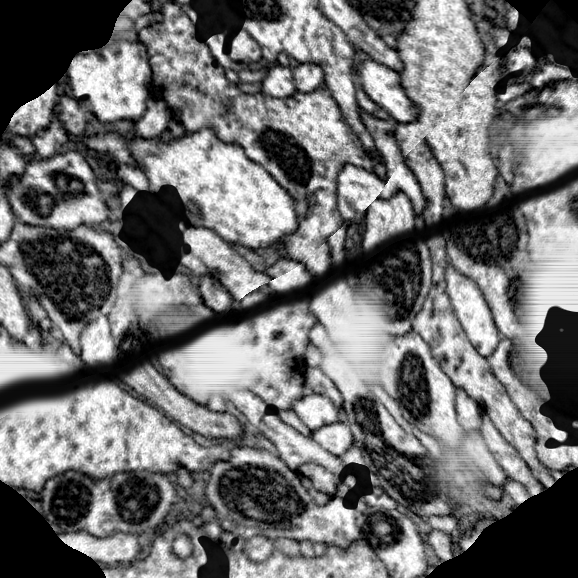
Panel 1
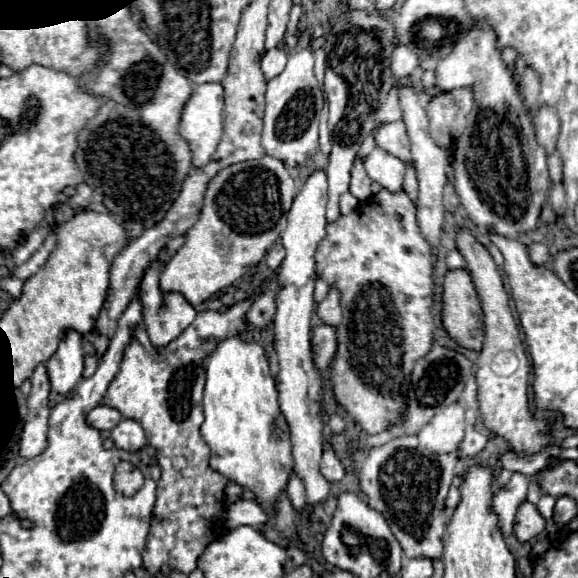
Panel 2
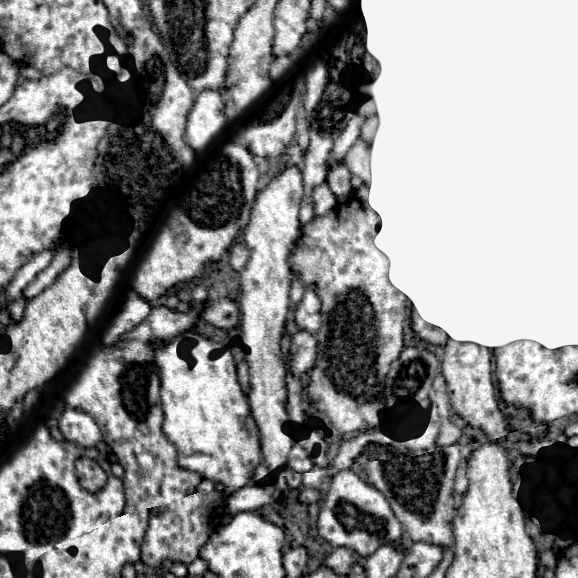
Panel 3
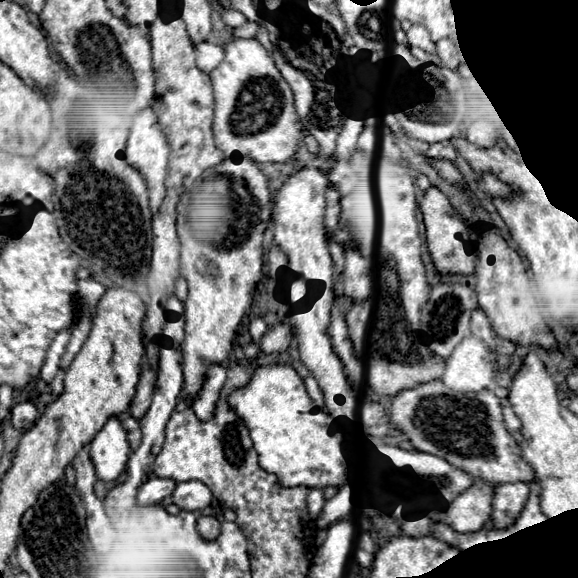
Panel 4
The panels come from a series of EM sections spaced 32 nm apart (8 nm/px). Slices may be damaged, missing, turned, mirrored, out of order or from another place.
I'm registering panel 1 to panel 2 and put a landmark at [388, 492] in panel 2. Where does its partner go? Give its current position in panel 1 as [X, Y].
[82, 254]

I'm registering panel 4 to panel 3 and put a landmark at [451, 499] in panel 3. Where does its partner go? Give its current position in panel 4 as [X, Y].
[511, 437]

